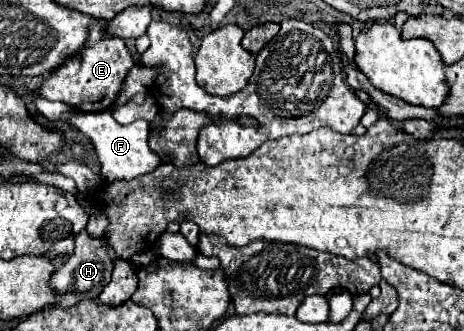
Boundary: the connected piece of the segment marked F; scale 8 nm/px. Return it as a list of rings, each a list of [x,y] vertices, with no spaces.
[[[41,97],[37,99],[37,109],[39,109],[39,113],[43,113],[49,119],[67,119],[67,121],[71,121],[75,129],[79,129],[81,133],[85,133],[93,141],[95,153],[101,161],[101,179],[105,183],[111,183],[113,179],[135,179],[139,175],[145,175],[145,173],[153,171],[161,163],[159,157],[147,145],[149,123],[145,119],[133,121],[131,125],[121,125],[113,119],[109,109],[101,111],[101,113],[83,113],[83,111],[71,113],[65,103],[45,101]]]

